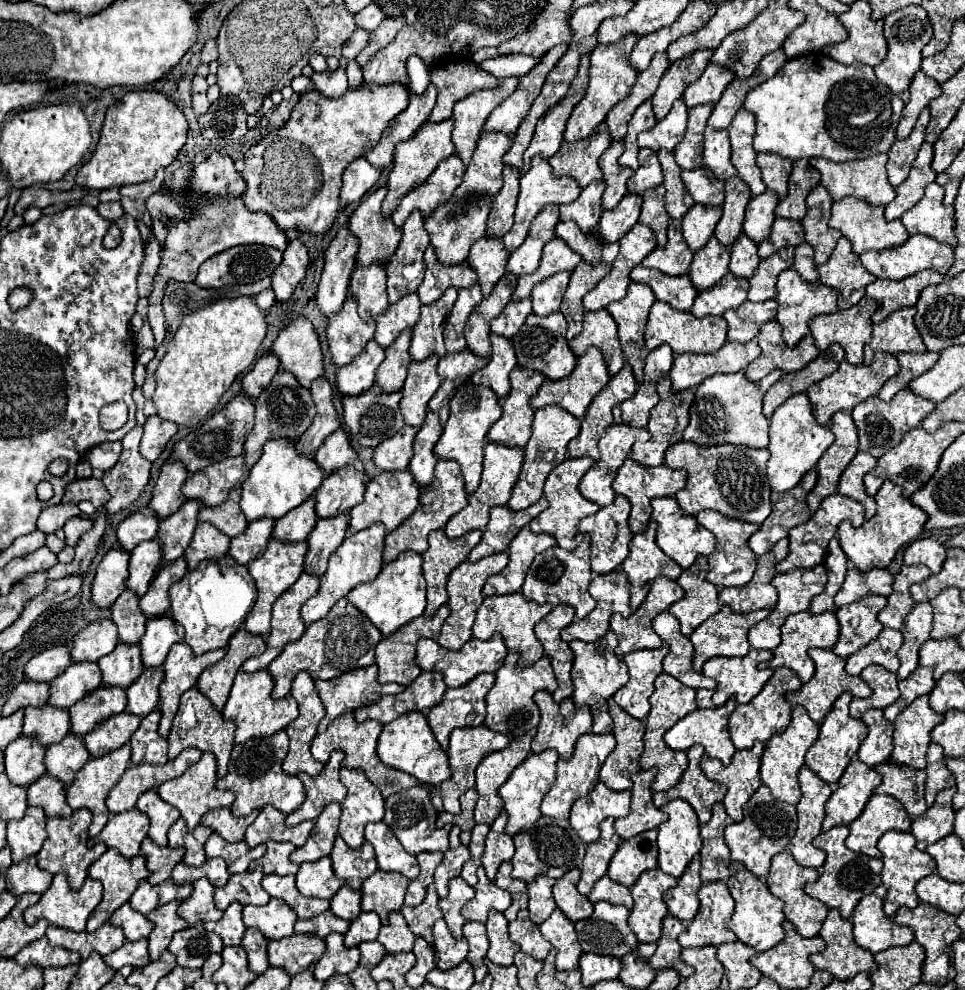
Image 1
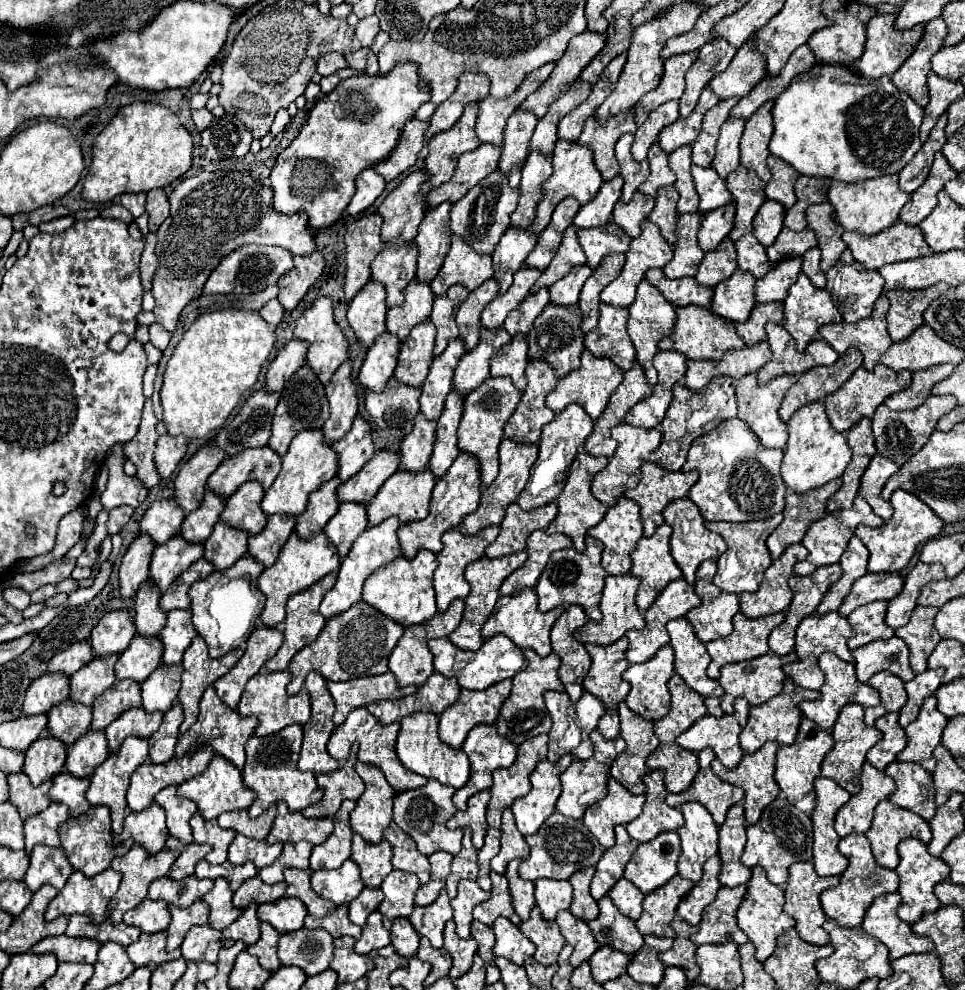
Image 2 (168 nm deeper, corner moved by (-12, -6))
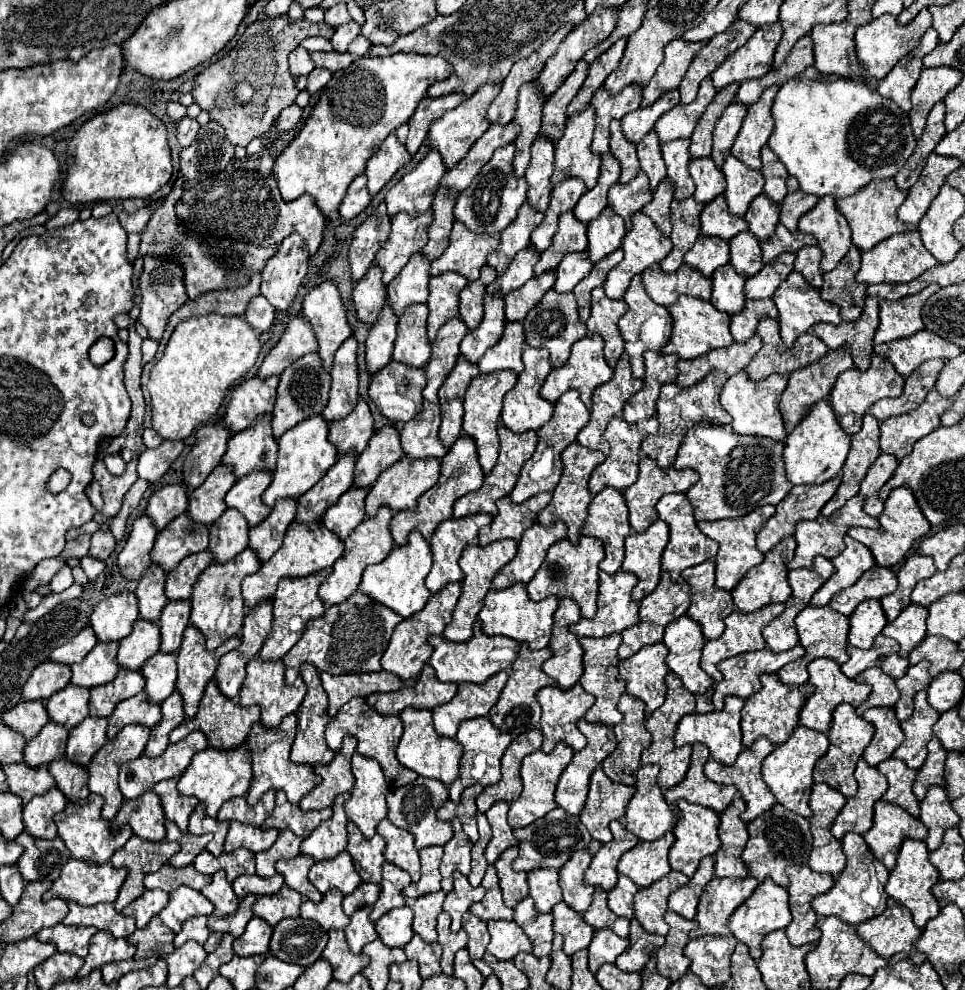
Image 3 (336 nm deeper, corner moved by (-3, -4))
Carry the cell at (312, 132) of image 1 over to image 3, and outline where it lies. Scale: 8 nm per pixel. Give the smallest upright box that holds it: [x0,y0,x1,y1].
[273,52,451,216]

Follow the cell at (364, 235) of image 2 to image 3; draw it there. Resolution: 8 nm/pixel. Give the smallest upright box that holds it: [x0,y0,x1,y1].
[349,204,391,282]

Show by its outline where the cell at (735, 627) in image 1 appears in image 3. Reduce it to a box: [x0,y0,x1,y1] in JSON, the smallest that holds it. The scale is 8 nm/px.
[701,604,783,682]

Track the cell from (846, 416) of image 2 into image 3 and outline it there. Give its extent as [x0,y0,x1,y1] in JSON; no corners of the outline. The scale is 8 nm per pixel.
[829,354,905,436]

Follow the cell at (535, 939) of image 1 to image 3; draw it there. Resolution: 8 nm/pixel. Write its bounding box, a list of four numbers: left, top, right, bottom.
[513,898,553,958]

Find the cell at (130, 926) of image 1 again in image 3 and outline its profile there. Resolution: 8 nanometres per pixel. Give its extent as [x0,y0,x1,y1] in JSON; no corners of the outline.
[123,890,169,928]

